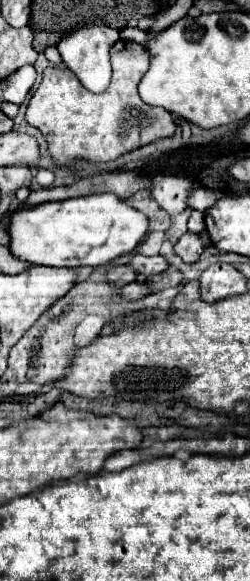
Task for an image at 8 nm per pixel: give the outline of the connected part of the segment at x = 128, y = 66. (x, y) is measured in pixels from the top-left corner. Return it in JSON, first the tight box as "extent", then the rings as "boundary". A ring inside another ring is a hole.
{"extent":[26,41,176,167],"boundary":[[[132,41],[114,43],[112,51],[112,81],[110,87],[96,95],[82,87],[70,69],[48,67],[36,93],[32,95],[26,121],[40,129],[48,143],[48,155],[58,167],[72,167],[74,161],[84,159],[90,163],[114,161],[120,155],[154,143],[156,139],[172,137],[176,123],[162,107],[150,107],[138,97],[138,81],[148,71],[150,55],[146,49]],[[124,131],[124,135],[122,135]]]}

